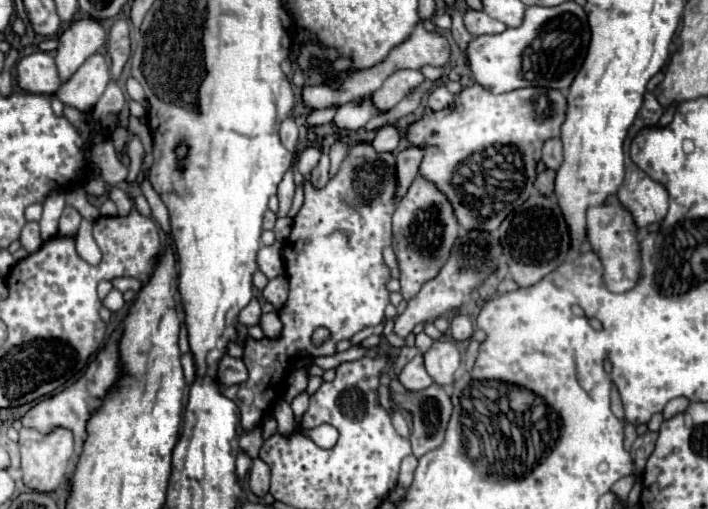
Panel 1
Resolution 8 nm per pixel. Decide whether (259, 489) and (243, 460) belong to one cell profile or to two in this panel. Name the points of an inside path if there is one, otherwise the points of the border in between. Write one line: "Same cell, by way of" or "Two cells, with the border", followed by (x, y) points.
Two cells, with the border (247, 481), (249, 470), (252, 466), (253, 460)

